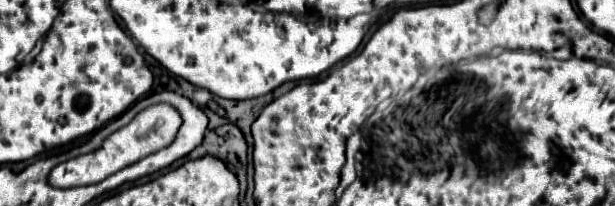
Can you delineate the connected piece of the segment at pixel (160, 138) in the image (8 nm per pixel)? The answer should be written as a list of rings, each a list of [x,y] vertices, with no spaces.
[[[158,103],[152,105],[144,111],[140,111],[126,127],[118,129],[116,133],[112,133],[100,149],[96,149],[94,153],[86,153],[80,157],[74,157],[66,163],[60,163],[58,167],[52,169],[50,173],[50,185],[54,187],[78,187],[78,185],[90,185],[90,183],[100,183],[104,181],[108,175],[114,175],[116,171],[140,161],[142,157],[154,153],[156,149],[168,147],[168,143],[172,143],[172,139],[176,137],[176,131],[180,129],[180,115],[174,107]]]

